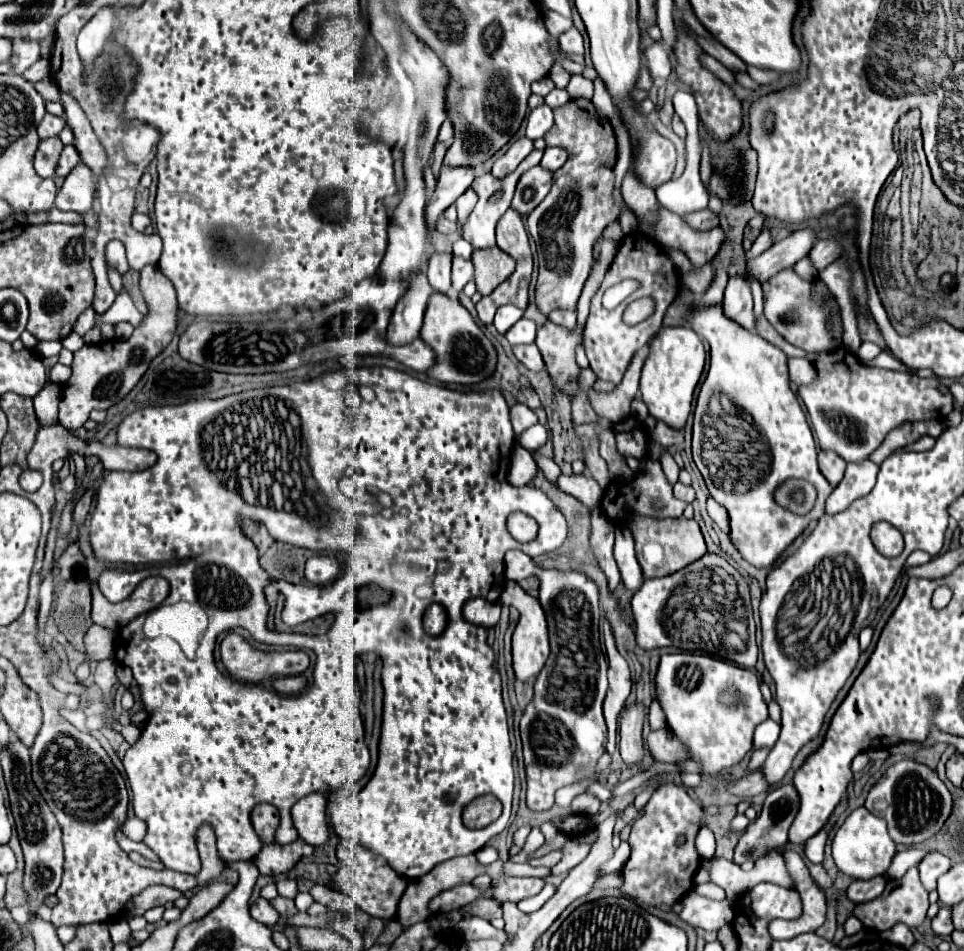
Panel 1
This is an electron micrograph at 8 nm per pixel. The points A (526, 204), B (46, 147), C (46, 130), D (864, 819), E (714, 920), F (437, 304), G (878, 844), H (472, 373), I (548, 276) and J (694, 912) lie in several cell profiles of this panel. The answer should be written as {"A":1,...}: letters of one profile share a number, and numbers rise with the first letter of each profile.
{"A":1,"B":2,"C":3,"D":4,"E":5,"F":6,"G":4,"H":6,"I":7,"J":5}

